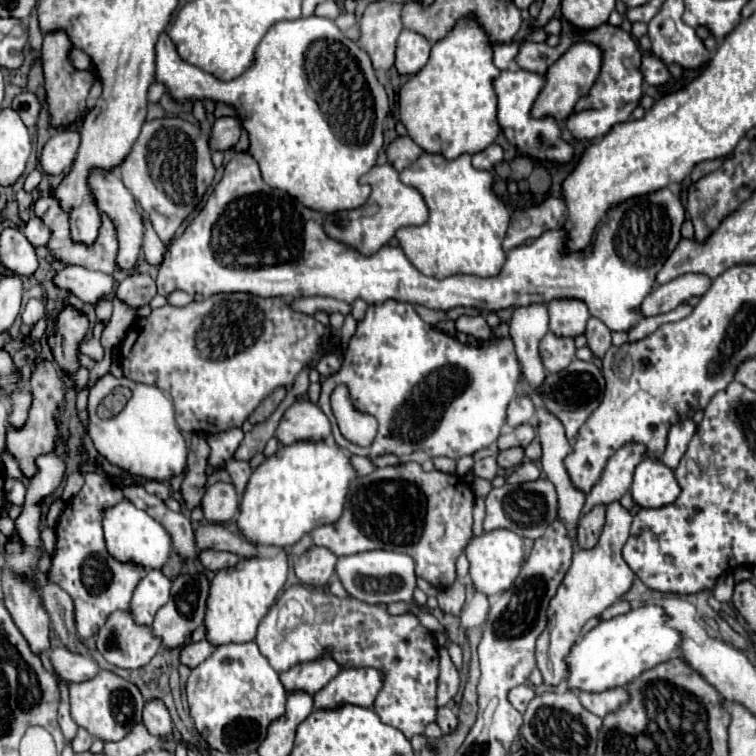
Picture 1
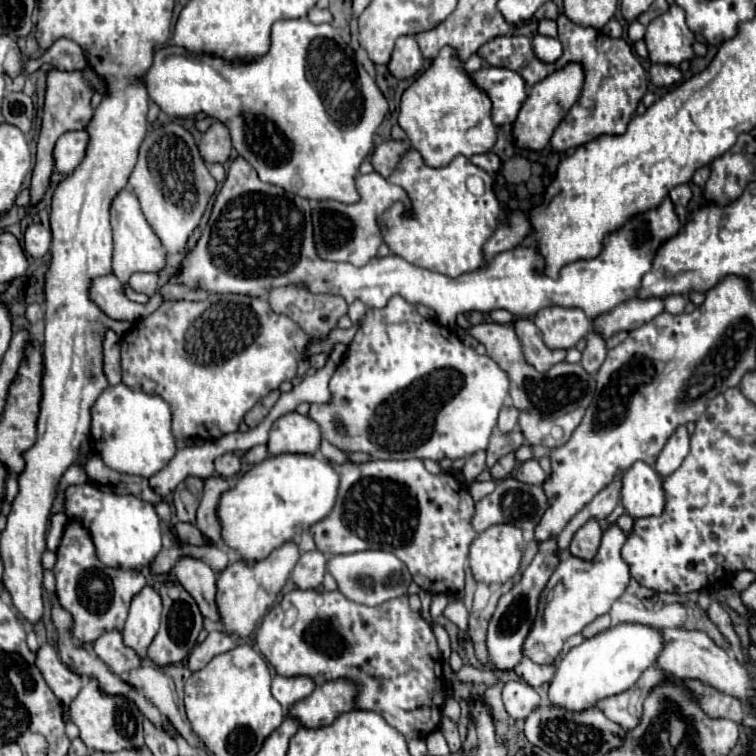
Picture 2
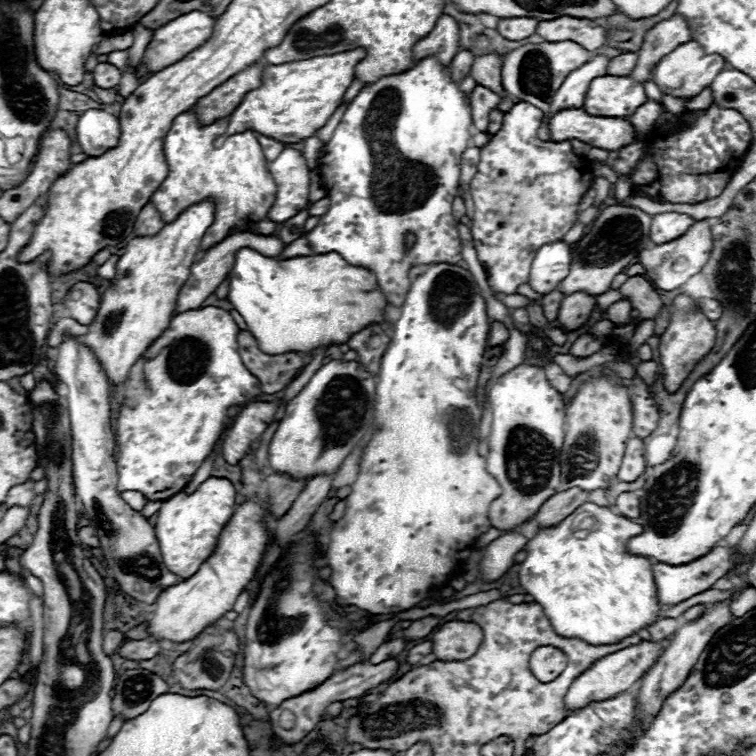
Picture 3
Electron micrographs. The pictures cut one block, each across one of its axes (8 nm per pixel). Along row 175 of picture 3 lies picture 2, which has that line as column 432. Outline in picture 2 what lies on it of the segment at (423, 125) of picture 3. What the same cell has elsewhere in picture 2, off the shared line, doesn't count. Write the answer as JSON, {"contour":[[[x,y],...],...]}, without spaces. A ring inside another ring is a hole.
{"contour":[[[394,296],[386,308],[370,308],[330,380],[330,402],[310,404],[308,416],[320,426],[322,438],[340,450],[364,452],[372,458],[458,460],[486,450],[498,412],[508,396],[506,374],[490,356],[476,354],[448,328],[426,320],[414,304]]]}

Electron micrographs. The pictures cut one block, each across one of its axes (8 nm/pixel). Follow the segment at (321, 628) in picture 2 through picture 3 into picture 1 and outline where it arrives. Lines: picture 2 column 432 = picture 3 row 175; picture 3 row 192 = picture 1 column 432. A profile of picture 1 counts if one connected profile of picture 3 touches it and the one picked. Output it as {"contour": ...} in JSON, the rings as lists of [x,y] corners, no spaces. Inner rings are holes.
{"contour":[[[294,584],[294,586],[290,586],[288,590],[284,590],[284,594],[276,600],[276,604],[270,608],[270,612],[268,612],[268,616],[262,620],[262,624],[258,626],[258,636],[256,636],[256,644],[258,644],[258,648],[260,648],[260,652],[268,658],[268,662],[272,664],[272,668],[276,670],[276,672],[286,672],[286,670],[290,670],[294,664],[298,664],[298,662],[306,662],[306,660],[316,660],[318,656],[322,656],[324,654],[324,650],[326,648],[330,648],[332,650],[332,656],[334,656],[334,660],[338,660],[338,664],[342,666],[342,668],[378,668],[378,670],[382,670],[384,672],[384,686],[382,686],[382,690],[380,690],[380,694],[376,696],[376,702],[374,702],[374,712],[380,716],[380,720],[384,722],[384,724],[390,724],[390,726],[394,726],[394,728],[398,728],[406,738],[412,738],[412,736],[416,736],[416,734],[422,734],[424,732],[424,728],[426,728],[426,724],[430,724],[430,722],[434,722],[436,720],[436,710],[438,710],[438,706],[436,706],[436,680],[438,680],[438,646],[434,644],[434,634],[428,630],[428,628],[424,628],[420,622],[418,622],[418,618],[416,616],[412,616],[412,614],[404,614],[404,616],[392,616],[392,614],[388,614],[386,612],[386,608],[382,606],[382,604],[378,604],[378,606],[372,606],[372,604],[364,604],[364,602],[360,602],[360,600],[356,600],[356,598],[338,598],[338,596],[334,596],[334,594],[324,594],[324,592],[310,592],[312,588],[308,588],[308,586],[304,586],[304,584]],[[290,600],[294,600],[294,602],[298,602],[300,604],[300,614],[294,614],[294,616],[290,616],[286,622],[280,622],[280,612],[282,612],[282,608],[290,602]]]}

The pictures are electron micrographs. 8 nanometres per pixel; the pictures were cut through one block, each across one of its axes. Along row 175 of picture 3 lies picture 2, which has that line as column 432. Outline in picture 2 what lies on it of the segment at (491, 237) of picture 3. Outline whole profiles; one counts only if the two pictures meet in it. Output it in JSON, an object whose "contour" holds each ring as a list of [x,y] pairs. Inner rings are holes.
{"contour":[[[368,460],[368,462],[330,462],[340,476],[336,504],[330,514],[310,528],[314,542],[324,554],[348,554],[360,550],[386,550],[398,556],[410,570],[412,580],[426,592],[456,594],[464,590],[464,564],[468,548],[476,538],[470,528],[474,500],[452,474],[430,474],[422,460]]]}

